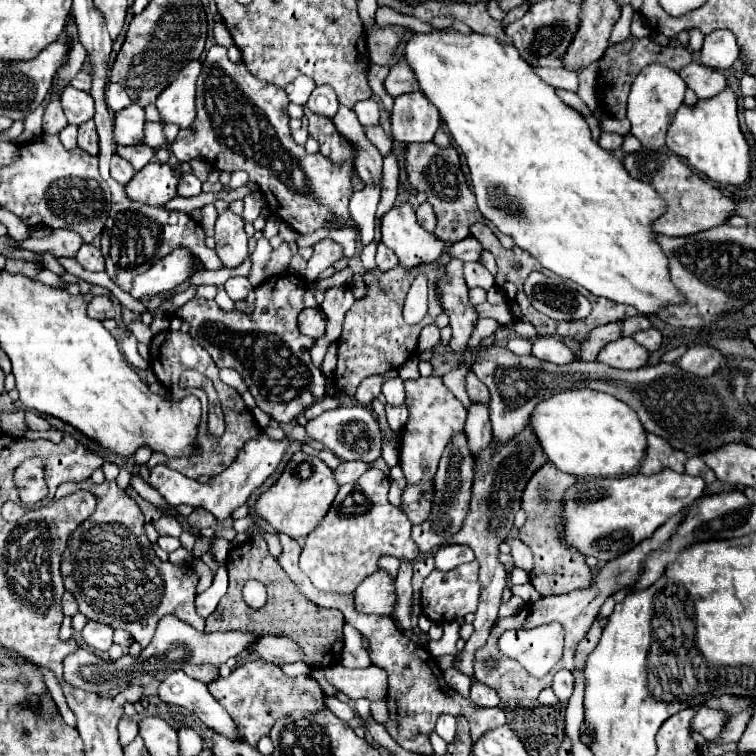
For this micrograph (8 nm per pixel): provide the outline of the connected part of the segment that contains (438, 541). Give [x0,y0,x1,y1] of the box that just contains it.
[413,434,473,554]

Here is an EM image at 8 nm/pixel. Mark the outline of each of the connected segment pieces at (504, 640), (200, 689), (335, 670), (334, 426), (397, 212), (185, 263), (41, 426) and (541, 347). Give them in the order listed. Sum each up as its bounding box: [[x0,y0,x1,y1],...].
[[497,624,563,676],[159,670,239,738],[325,664,387,702],[305,404,383,464],[381,202,447,268],[131,248,205,298],[25,410,51,430],[533,336,575,364]]

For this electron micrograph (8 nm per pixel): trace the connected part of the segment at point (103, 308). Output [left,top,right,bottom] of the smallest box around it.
[87,294,115,320]

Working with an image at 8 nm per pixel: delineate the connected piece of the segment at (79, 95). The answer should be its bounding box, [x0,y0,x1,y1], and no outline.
[61,86,93,124]

